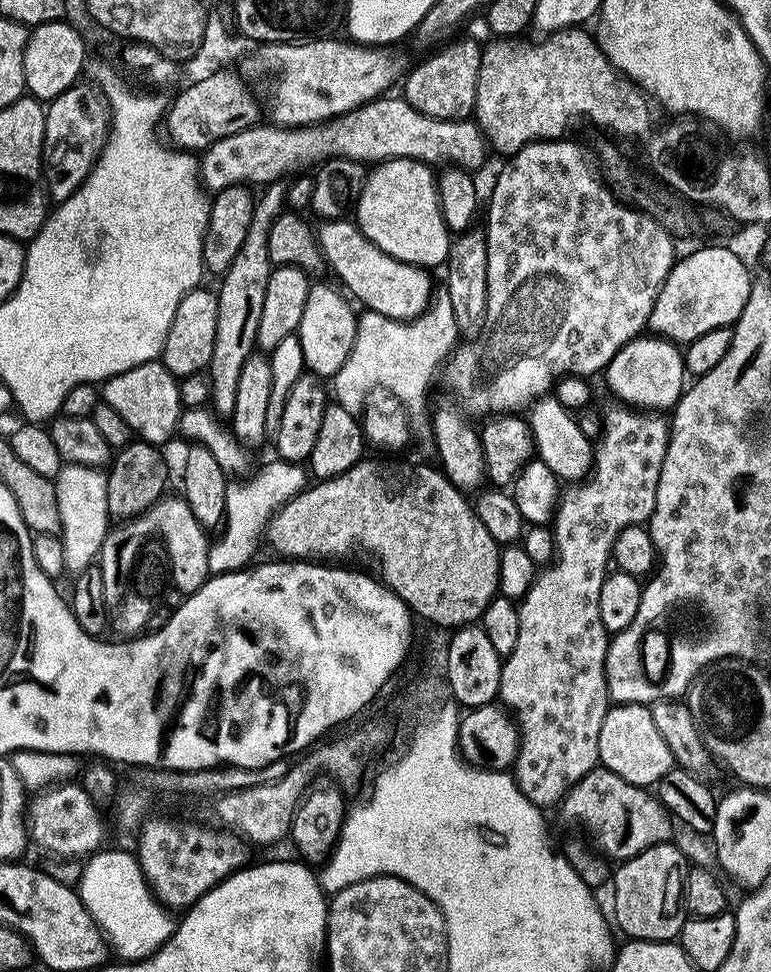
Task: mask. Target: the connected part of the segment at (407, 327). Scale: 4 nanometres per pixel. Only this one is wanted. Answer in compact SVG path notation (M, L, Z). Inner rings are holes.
M446 292L435 295L433 302L419 317L412 321L392 319L384 314L367 309L358 317L355 330L355 342L350 356L342 364L342 368L332 378L332 394L335 403L342 405L348 412L359 415L364 408L364 402L370 390L376 388L388 389L407 409L408 419L411 423L411 435L422 442L429 443L433 439L432 424L429 411L426 412L428 386L439 368L447 361L453 350L457 347L460 333L457 328L452 303Z

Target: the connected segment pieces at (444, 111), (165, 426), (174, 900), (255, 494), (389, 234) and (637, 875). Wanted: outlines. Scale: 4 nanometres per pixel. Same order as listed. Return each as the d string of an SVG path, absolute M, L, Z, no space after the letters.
M453 39L451 42L437 47L433 51L437 51L433 56L426 57L413 72L411 69L402 80L402 85L404 84L404 92L402 91L403 99L408 100L410 106L414 106L414 110L418 110L430 118L438 118L439 120L467 120L476 111L476 95L478 94L478 74L480 73L480 63L482 62L482 48L479 43L476 45L472 40L455 40Z
M154 359L103 381L102 400L118 410L126 426L130 426L132 433L139 439L148 444L164 446L172 435L177 435L180 427L180 386L181 381L174 374L170 374L170 370L166 370L164 363Z
M154 816L140 825L140 841L134 847L134 855L140 862L152 895L169 910L191 908L215 884L222 883L249 863L249 845L231 830L220 826L207 828L192 820L163 820Z
M279 458L272 459L256 476L229 483L225 498L225 519L222 536L209 545L207 564L211 575L241 571L251 561L258 538L267 529L269 518L298 493L307 487L307 471L303 465L290 463Z
M410 158L385 160L373 168L356 200L354 223L390 258L425 270L441 267L452 250L453 237L442 218L437 173L424 161Z
M675 843L650 846L634 858L623 861L620 868L611 873L612 912L616 915L615 927L625 932L628 940L663 940L672 942L677 939L686 919L684 902L684 878L686 857L681 854Z

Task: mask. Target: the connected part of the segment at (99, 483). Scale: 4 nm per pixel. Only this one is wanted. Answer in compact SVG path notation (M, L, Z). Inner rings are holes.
M64 464L55 476L58 514L61 516L59 537L69 554L76 552L99 553L102 542L110 531L110 517L106 502L107 475L101 469L77 464Z

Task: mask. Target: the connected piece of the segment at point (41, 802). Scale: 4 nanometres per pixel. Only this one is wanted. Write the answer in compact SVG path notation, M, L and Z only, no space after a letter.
M76 782L57 784L55 788L33 795L26 808L28 835L31 843L37 844L42 851L49 852L52 856L60 856L56 858L64 862L76 862L101 851L103 844L100 843L104 840L104 816L100 813L100 808L101 805L92 800L90 794L86 794L84 787Z

